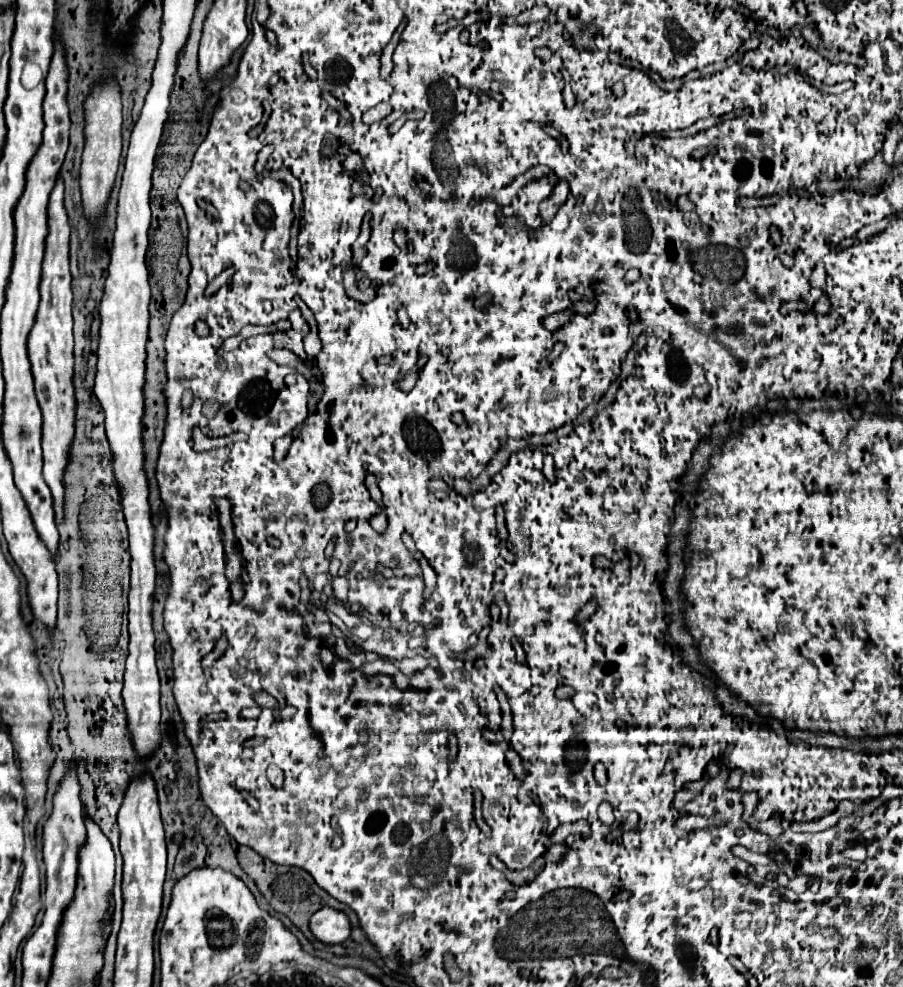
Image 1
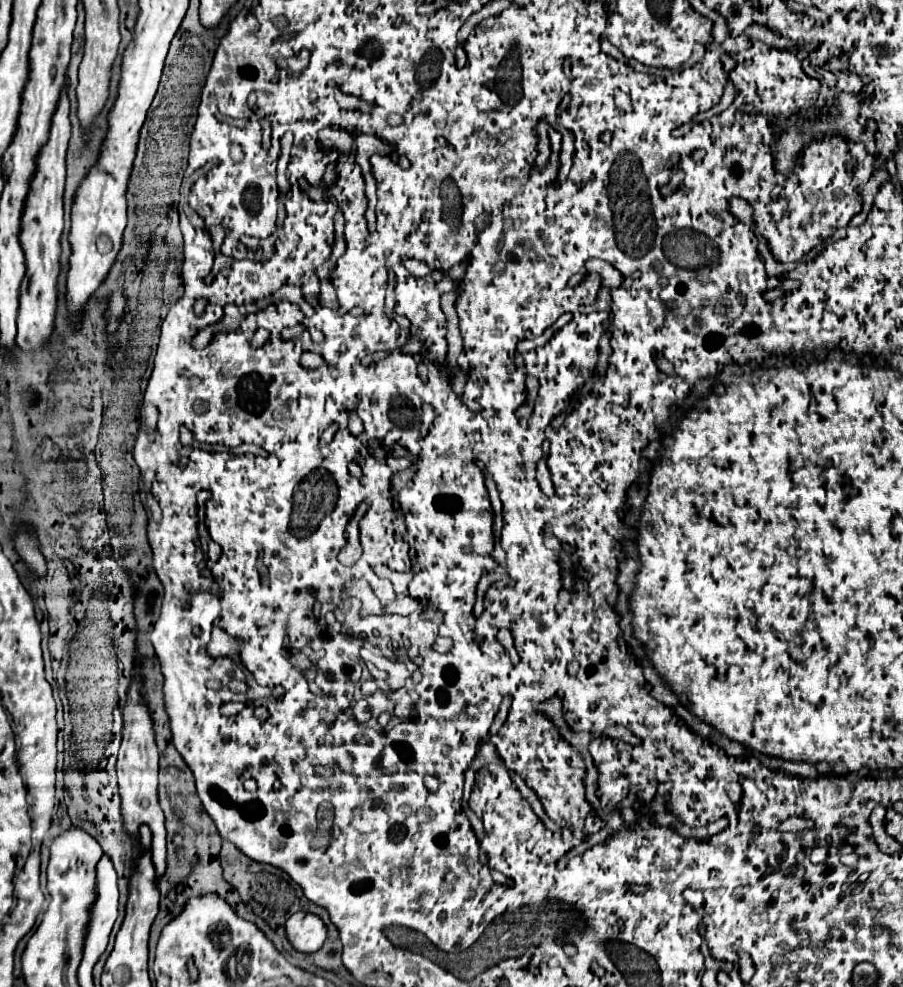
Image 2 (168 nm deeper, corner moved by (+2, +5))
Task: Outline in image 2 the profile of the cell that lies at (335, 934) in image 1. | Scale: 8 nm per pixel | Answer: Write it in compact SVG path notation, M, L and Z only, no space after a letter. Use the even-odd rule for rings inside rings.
M297 911L287 919L285 929L291 945L303 953L313 953L321 949L321 945L327 939L327 927L321 921L321 917L315 913Z

